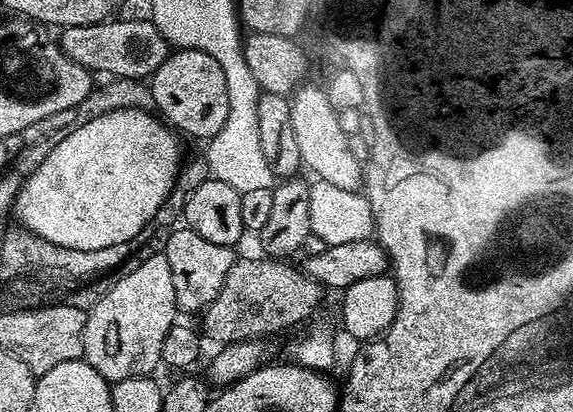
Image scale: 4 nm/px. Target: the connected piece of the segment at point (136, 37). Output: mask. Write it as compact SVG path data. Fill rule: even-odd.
M120 18L106 19L104 22L96 22L91 25L77 25L64 27L59 34L61 50L71 56L76 63L83 64L90 72L99 74L105 72L107 76L116 78L140 78L152 77L154 71L163 64L166 56L171 53L171 47L162 33L155 28L152 19L146 18Z

